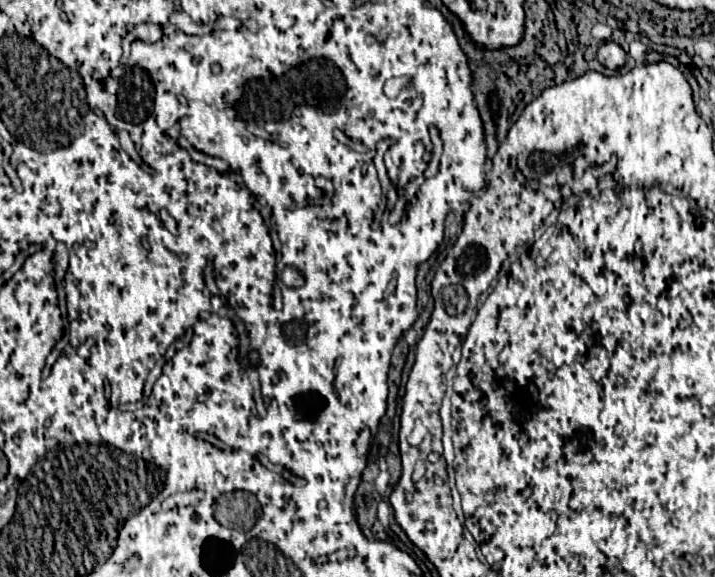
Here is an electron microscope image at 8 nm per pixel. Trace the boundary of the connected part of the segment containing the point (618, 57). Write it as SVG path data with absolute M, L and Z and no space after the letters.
M605 40L605 42L599 46L599 50L597 50L597 58L599 58L599 62L605 64L609 70L619 70L619 68L625 64L627 54L625 54L625 50L623 50L619 44L615 44L613 40Z

